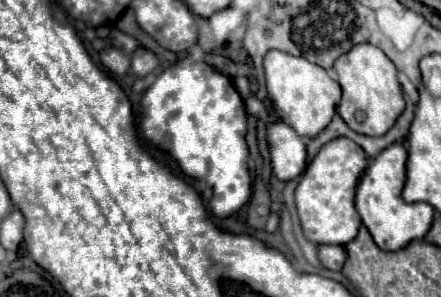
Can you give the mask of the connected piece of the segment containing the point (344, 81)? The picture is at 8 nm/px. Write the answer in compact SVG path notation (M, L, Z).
M356 44L334 62L334 74L342 86L342 98L336 112L344 118L344 122L358 134L386 134L406 106L396 78L396 66L388 60L388 56L372 44Z

